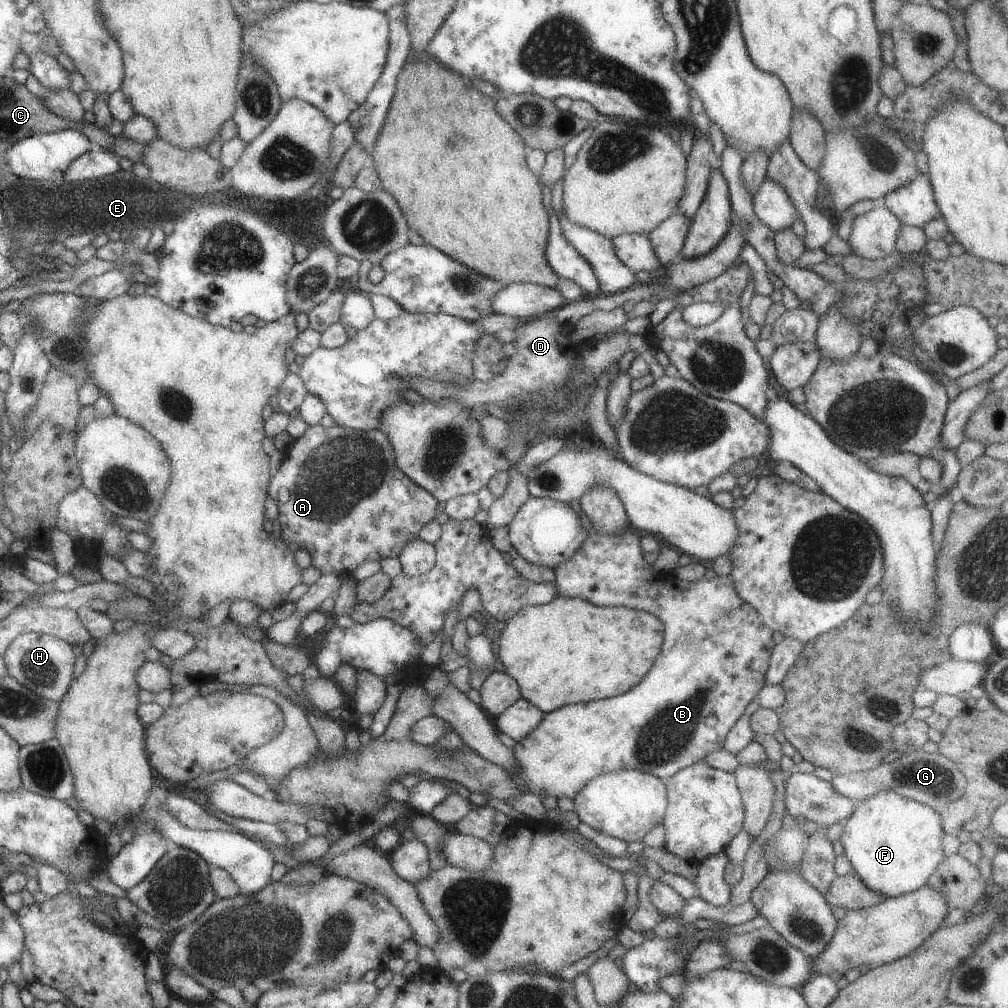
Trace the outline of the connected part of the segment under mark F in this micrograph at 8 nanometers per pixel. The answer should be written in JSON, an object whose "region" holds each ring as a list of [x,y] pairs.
{"region":[[[879,791],[873,796],[858,801],[855,810],[843,823],[844,829],[839,841],[843,847],[843,855],[852,866],[853,874],[869,890],[883,897],[899,897],[925,885],[929,875],[944,857],[940,842],[945,830],[940,821],[940,813],[926,804],[903,798],[893,791]]]}

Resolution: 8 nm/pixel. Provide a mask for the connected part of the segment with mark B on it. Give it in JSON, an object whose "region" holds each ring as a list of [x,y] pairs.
{"region":[[[631,528],[627,529],[624,533],[611,536],[601,534],[597,531],[589,533],[580,548],[576,550],[576,553],[572,554],[565,562],[562,562],[554,568],[553,584],[555,585],[558,595],[563,598],[578,598],[602,607],[611,605],[629,607],[653,614],[663,625],[663,638],[659,654],[655,657],[654,663],[647,671],[647,674],[645,674],[643,682],[637,684],[635,688],[631,688],[629,692],[625,692],[625,694],[621,694],[621,696],[617,695],[584,703],[565,705],[545,713],[537,723],[537,726],[534,726],[533,730],[529,731],[529,734],[526,734],[520,741],[517,741],[512,749],[509,749],[513,755],[514,773],[512,777],[508,777],[518,788],[519,794],[529,792],[529,794],[539,794],[540,798],[544,796],[553,796],[553,798],[558,799],[565,796],[565,798],[572,799],[597,775],[609,771],[631,768],[633,768],[633,770],[641,770],[641,772],[645,772],[645,774],[665,781],[678,770],[701,761],[702,758],[710,752],[721,749],[729,729],[734,725],[734,722],[739,716],[741,716],[741,713],[745,710],[745,706],[754,700],[757,691],[765,685],[764,674],[767,670],[769,653],[774,644],[771,641],[772,631],[761,622],[760,616],[753,610],[753,607],[749,606],[749,604],[736,593],[734,584],[727,576],[717,575],[715,578],[709,580],[702,578],[695,582],[687,582],[682,579],[677,579],[674,572],[669,572],[667,574],[665,572],[641,574],[642,551],[639,548],[639,540],[642,535],[642,533],[631,530]]]}

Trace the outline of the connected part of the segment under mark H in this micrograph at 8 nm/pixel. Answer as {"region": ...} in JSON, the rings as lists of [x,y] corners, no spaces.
{"region":[[[18,634],[7,645],[1,658],[7,675],[45,700],[59,701],[71,684],[71,673],[73,672],[73,661],[75,660],[71,645],[50,634]]]}

